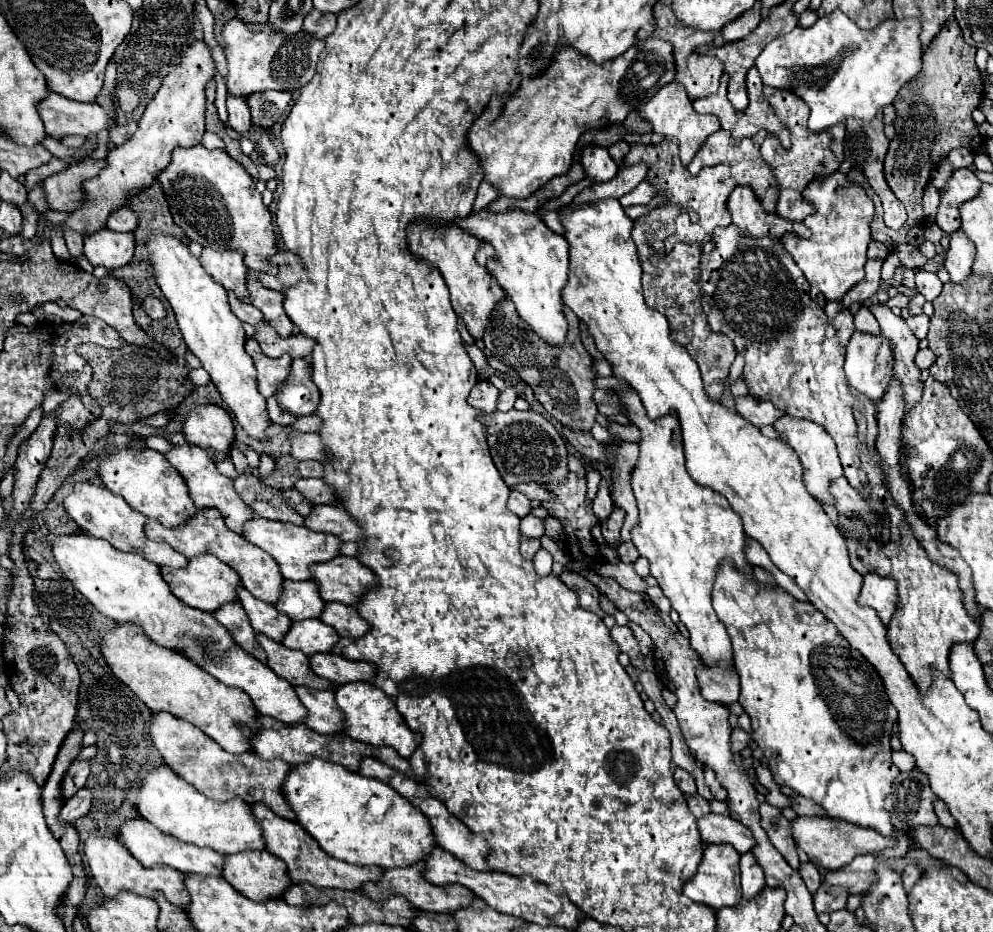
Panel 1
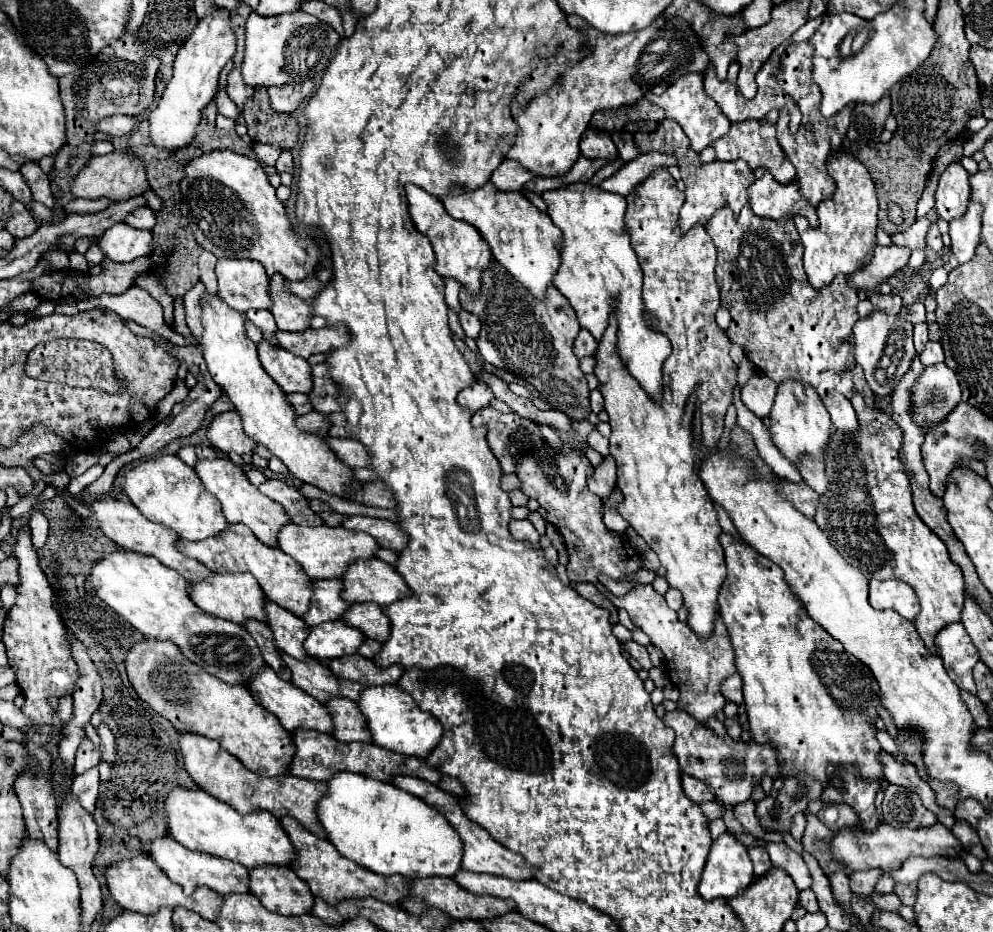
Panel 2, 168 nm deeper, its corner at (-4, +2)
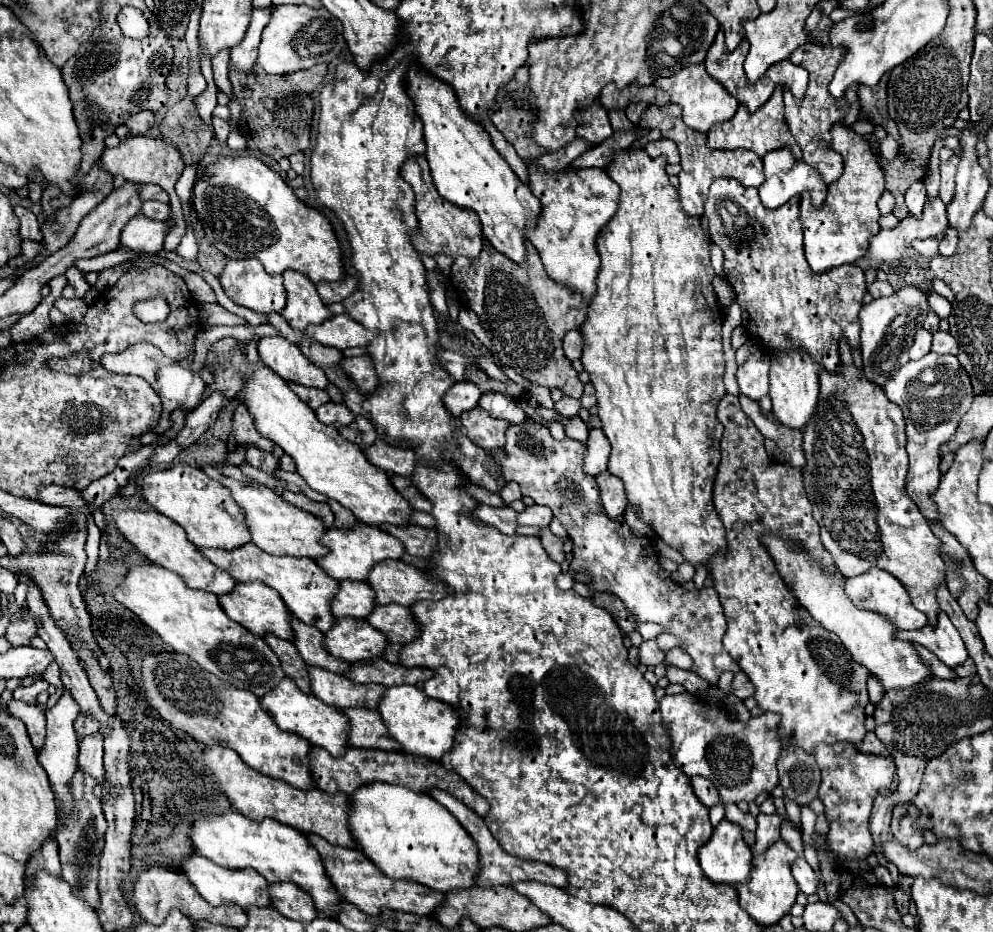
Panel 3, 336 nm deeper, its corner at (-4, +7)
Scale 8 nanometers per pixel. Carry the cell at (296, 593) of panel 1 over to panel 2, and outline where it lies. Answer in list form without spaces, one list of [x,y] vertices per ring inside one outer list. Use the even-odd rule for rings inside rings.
[[[338,578],[334,580],[314,580],[312,582],[312,600],[308,612],[302,616],[302,620],[308,626],[338,620],[344,610],[350,606],[340,598],[342,582]]]

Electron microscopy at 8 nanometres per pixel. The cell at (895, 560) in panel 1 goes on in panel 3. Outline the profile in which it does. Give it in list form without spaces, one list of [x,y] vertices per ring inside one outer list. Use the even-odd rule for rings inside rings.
[[[820,369],[820,397],[812,419],[804,427],[802,451],[806,465],[802,467],[804,489],[814,507],[814,519],[820,525],[822,543],[832,553],[836,567],[844,577],[860,575],[872,567],[892,573],[906,587],[910,601],[916,609],[926,613],[928,623],[936,625],[940,611],[936,601],[936,587],[944,583],[946,563],[940,555],[938,539],[934,537],[928,521],[918,513],[918,507],[906,497],[906,433],[902,409],[892,403],[882,387],[860,375],[854,383],[840,383],[840,373]]]

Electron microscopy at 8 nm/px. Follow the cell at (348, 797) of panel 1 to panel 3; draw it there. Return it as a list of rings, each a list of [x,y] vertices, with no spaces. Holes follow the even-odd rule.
[[[370,783],[358,789],[350,799],[352,799],[352,811],[350,811],[352,835],[356,843],[362,847],[362,851],[366,853],[366,857],[370,857],[370,861],[374,861],[374,865],[378,865],[378,869],[382,869],[386,877],[416,881],[440,893],[470,889],[476,885],[474,879],[480,871],[478,867],[480,857],[478,857],[478,847],[474,845],[474,839],[430,795],[414,793],[398,785]]]

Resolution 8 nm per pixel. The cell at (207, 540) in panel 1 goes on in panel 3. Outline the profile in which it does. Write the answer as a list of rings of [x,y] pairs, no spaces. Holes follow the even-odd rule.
[[[254,543],[242,545],[234,551],[224,551],[224,549],[204,549],[202,555],[206,555],[216,567],[228,571],[238,583],[250,583],[250,581],[260,581],[280,593],[284,599],[286,607],[294,617],[298,617],[306,625],[314,625],[322,633],[328,633],[336,623],[330,603],[334,595],[338,593],[338,581],[334,581],[314,559],[304,559],[304,557],[276,557],[268,555]]]

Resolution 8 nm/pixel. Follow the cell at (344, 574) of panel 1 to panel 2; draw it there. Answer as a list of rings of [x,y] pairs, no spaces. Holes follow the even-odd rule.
[[[360,558],[352,562],[342,576],[342,598],[348,604],[376,602],[380,606],[388,606],[408,594],[410,590],[400,574],[378,558]]]

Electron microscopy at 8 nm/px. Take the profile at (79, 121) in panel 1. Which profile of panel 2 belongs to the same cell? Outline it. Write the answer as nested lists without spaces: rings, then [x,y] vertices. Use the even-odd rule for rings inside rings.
[[[120,114],[102,118],[96,124],[98,132],[106,132],[110,136],[126,136],[132,132],[132,128],[134,128],[134,118],[132,116],[120,116]]]

